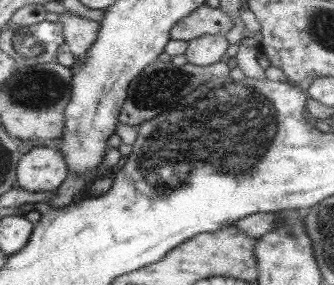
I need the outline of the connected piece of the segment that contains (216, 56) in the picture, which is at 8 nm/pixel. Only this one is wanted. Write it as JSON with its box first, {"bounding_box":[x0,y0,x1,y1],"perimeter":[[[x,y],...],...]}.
{"bounding_box":[185,34,230,66],"perimeter":[[[206,34],[188,41],[185,53],[187,62],[195,66],[209,66],[225,58],[225,50],[230,44],[225,36]]]}

